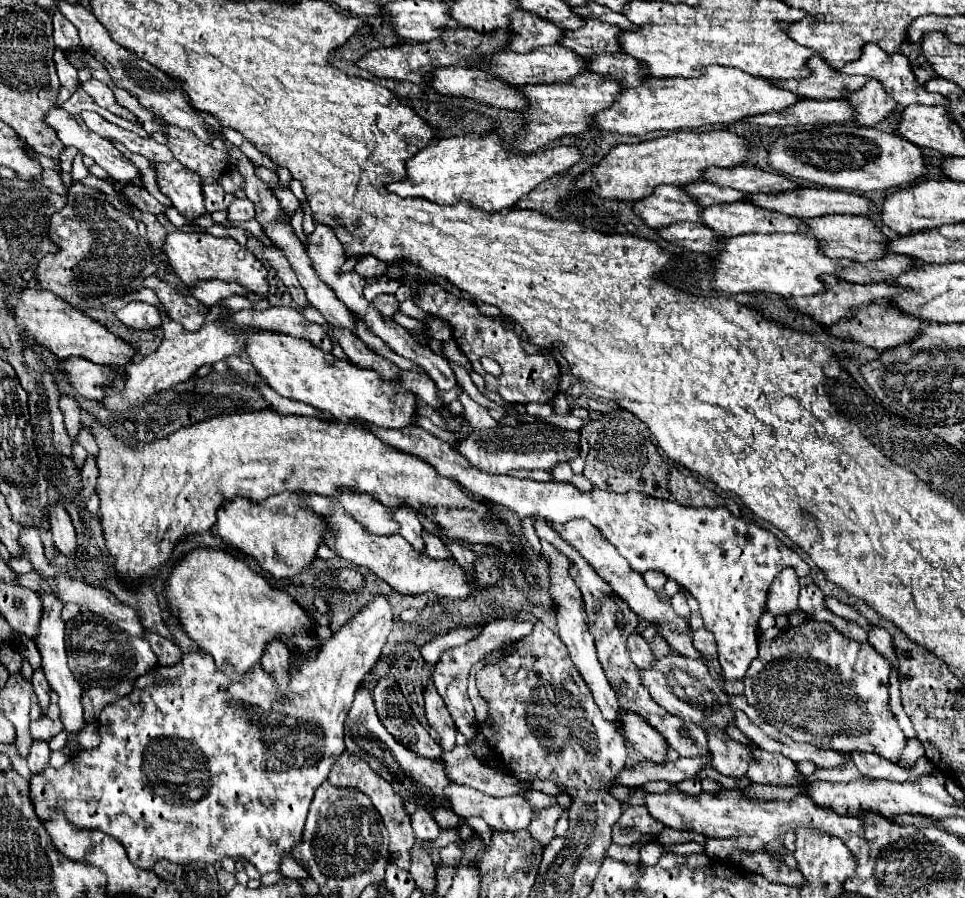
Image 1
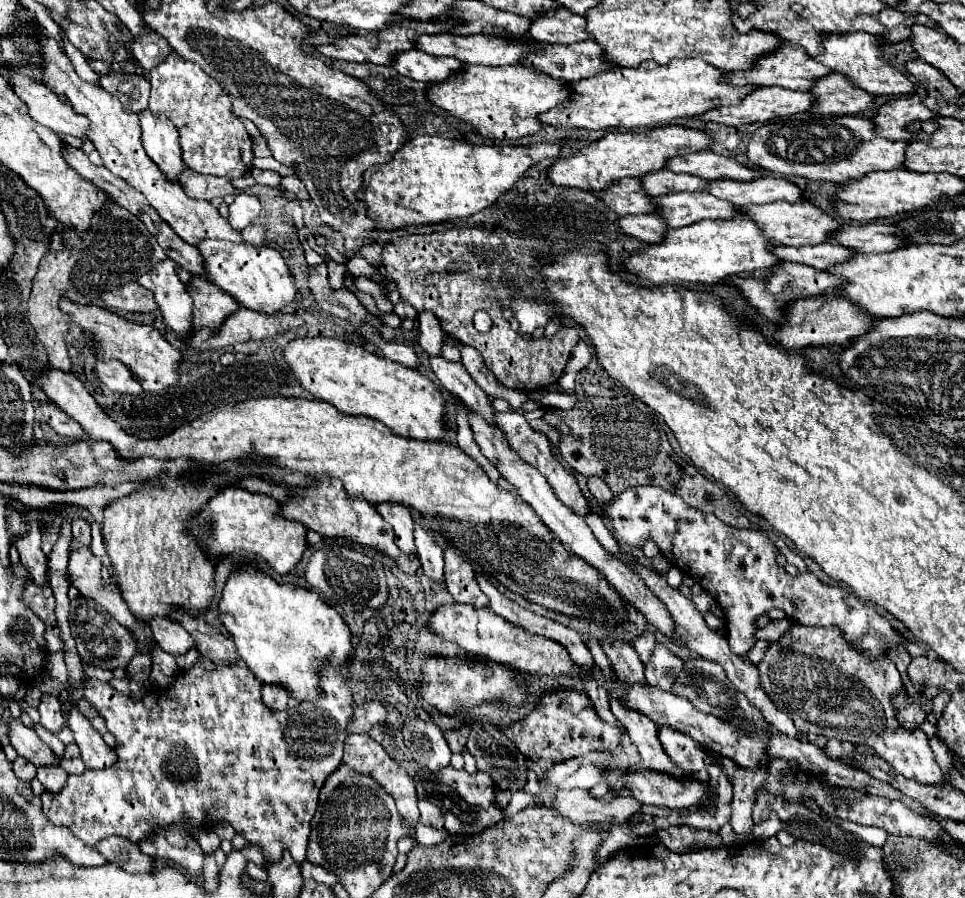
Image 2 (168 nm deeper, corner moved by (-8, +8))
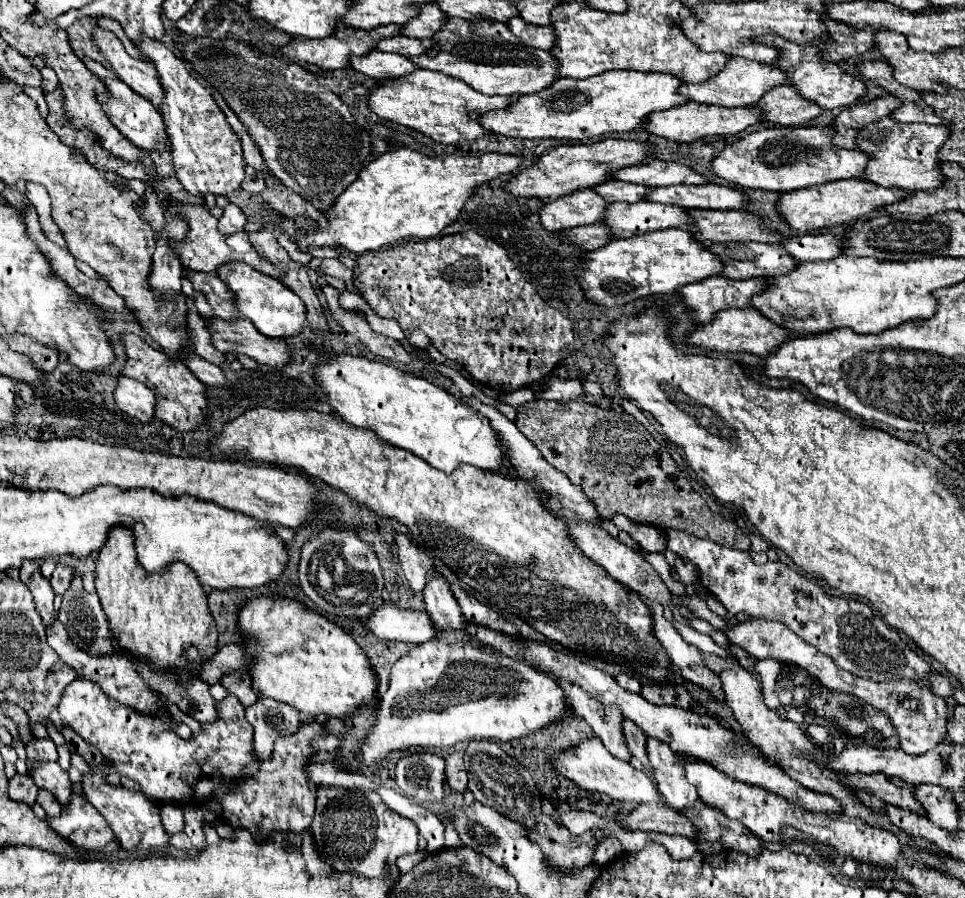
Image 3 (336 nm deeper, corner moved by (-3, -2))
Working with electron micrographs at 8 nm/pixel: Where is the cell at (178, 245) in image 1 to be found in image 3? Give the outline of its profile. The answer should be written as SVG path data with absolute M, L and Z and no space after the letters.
M226 263L226 267L220 267L216 271L216 275L234 293L234 305L238 307L238 313L250 319L260 333L278 339L300 333L306 321L306 307L302 299L278 279L270 279L270 275L262 275L260 271L254 271L244 263Z

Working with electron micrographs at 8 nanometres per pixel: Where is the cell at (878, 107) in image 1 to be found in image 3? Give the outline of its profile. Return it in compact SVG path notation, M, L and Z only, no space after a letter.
M786 85L768 91L756 107L762 107L766 121L776 125L780 123L784 127L806 125L824 113L822 107L818 107L816 103L806 103L806 99L802 99L802 95L794 91L794 87Z

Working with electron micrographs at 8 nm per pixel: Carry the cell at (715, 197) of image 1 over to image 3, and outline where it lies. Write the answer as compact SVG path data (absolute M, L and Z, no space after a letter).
M606 181L598 187L594 187L594 191L598 191L602 197L606 197L606 201L614 203L614 201L640 201L646 197L646 191L652 191L654 187L646 187L646 185L636 185L636 183L626 183L626 181Z

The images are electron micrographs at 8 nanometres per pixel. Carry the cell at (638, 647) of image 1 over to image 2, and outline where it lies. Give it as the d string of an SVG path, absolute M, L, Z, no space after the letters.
M659 643L651 655L651 661L645 667L645 681L651 687L671 691L683 667L685 667L683 661L675 657L665 645Z

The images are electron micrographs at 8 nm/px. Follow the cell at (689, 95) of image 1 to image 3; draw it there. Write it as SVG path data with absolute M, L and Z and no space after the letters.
M606 71L588 79L558 79L552 87L534 95L522 95L514 105L502 111L490 111L478 121L500 135L524 139L574 139L600 137L612 133L638 131L650 119L650 113L688 103L678 95L682 79L676 75L658 75L642 71Z

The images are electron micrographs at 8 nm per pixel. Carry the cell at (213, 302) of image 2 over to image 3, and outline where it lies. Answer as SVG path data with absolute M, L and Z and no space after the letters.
M214 317L206 321L206 327L212 335L212 345L220 353L244 353L254 361L272 367L282 367L292 361L284 339L266 339L266 335L256 331L250 319L222 321L220 317Z

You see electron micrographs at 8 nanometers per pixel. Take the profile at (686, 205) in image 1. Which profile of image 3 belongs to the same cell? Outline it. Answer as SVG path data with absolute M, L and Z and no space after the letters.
M576 191L562 199L548 201L540 211L544 229L570 229L580 225L602 223L602 211L606 209L606 199L596 191Z

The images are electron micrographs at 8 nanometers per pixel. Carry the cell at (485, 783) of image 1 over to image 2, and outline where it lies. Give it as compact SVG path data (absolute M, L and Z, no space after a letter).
M567 759L559 765L555 765L551 771L545 773L549 785L555 785L559 789L591 789L597 785L607 771L603 767L595 765L577 765L575 759Z

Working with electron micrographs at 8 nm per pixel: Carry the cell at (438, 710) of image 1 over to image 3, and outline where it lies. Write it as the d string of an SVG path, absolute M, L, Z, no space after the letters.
M446 757L446 781L454 791L464 791L468 777L462 757Z

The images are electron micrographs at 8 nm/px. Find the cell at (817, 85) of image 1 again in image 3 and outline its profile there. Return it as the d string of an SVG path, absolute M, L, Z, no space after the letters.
M732 57L718 75L696 85L684 83L680 87L680 93L690 97L696 103L710 103L710 105L722 105L722 107L750 107L750 105L756 105L758 99L766 95L766 91L780 87L780 85L786 85L786 77L782 75L782 71L778 71L778 67L770 63L758 63L750 59Z

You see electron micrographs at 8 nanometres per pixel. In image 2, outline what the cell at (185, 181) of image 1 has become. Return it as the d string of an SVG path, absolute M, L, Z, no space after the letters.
M149 109L139 113L139 123L141 141L147 155L159 165L159 169L167 177L177 179L181 171L185 171L185 165L181 161L179 133L175 125L165 115L153 115Z

